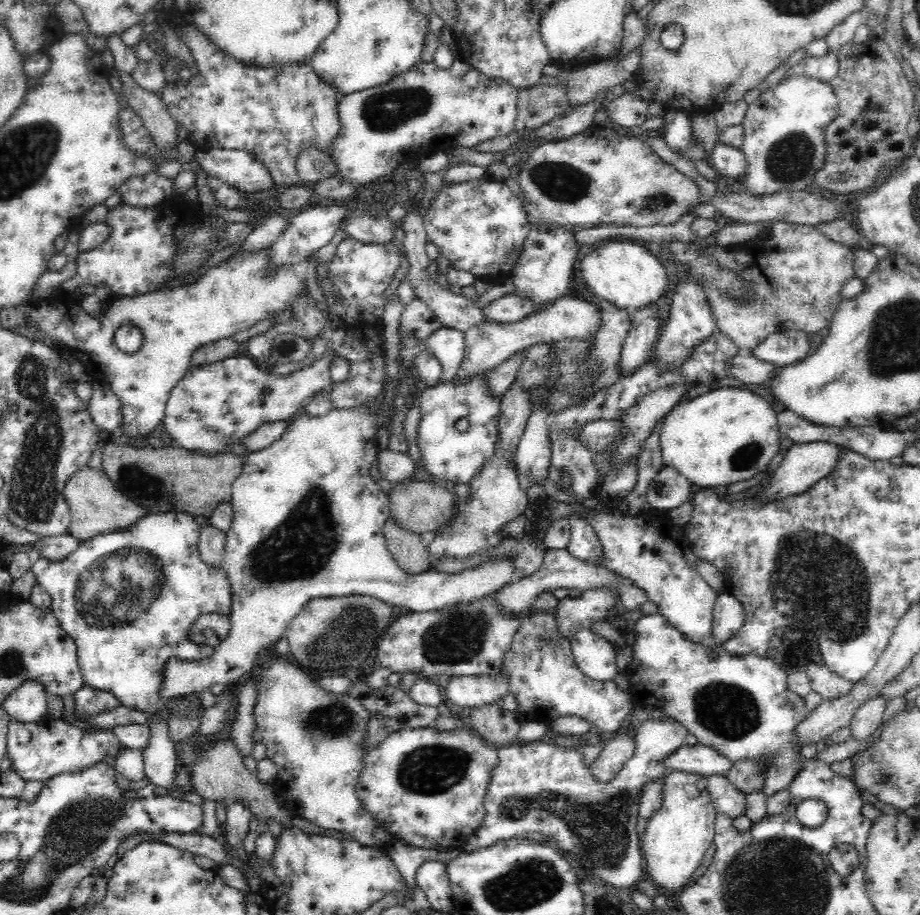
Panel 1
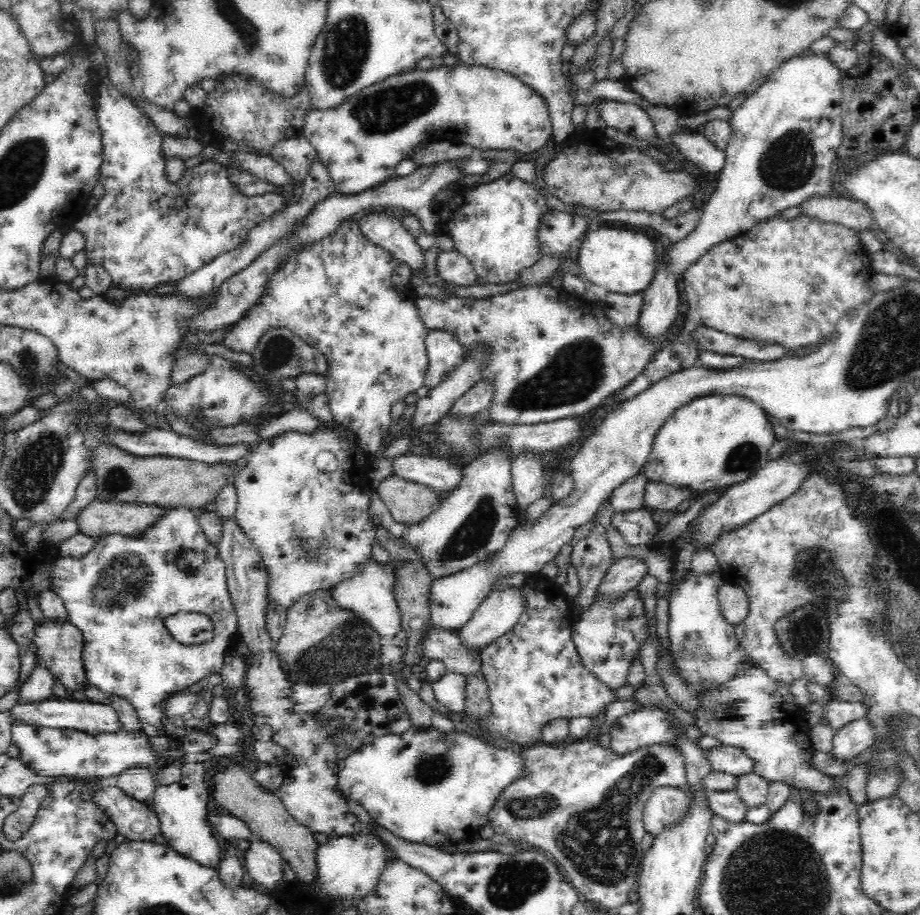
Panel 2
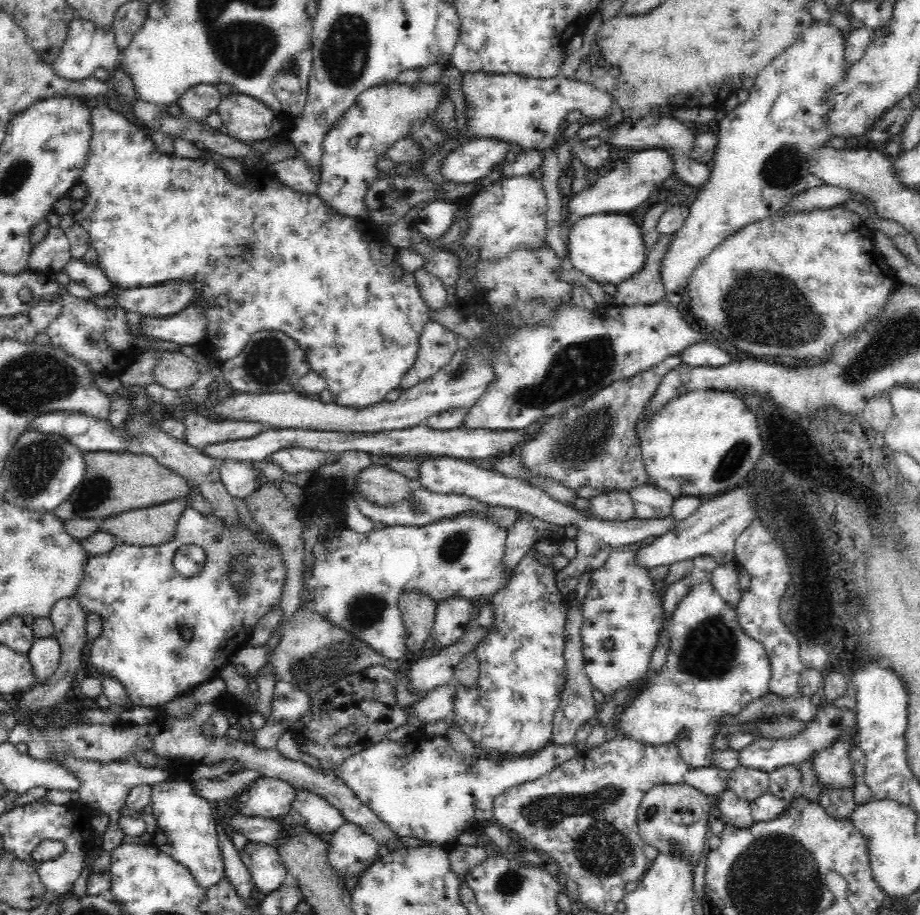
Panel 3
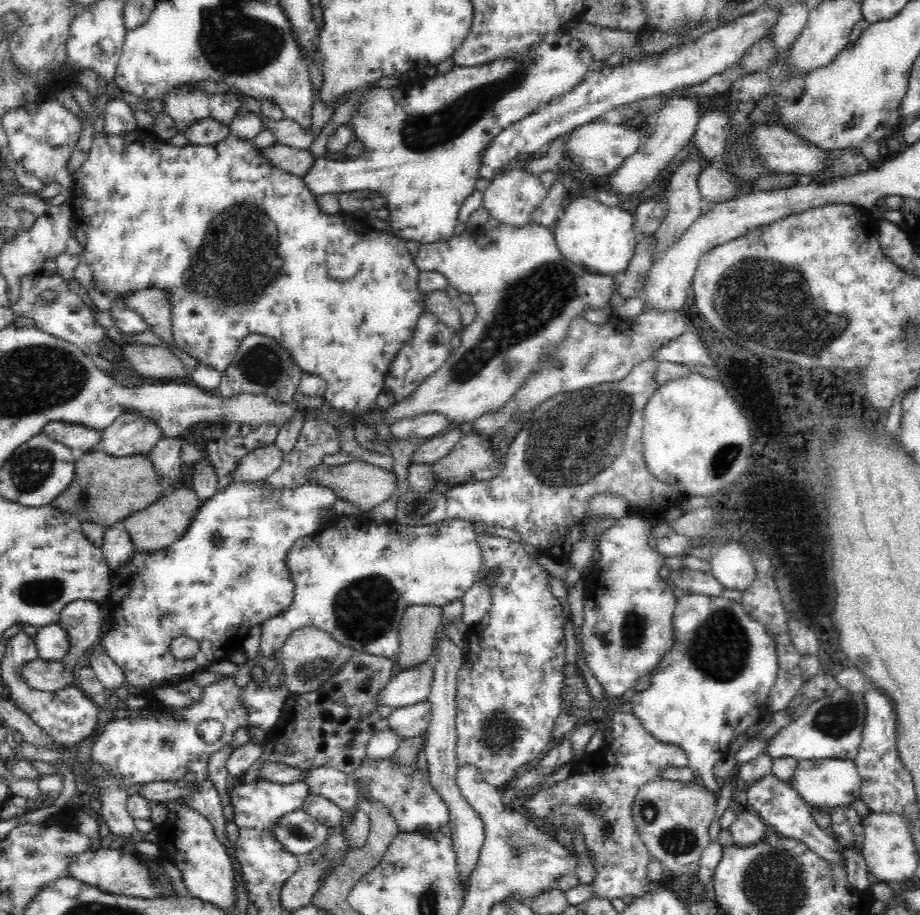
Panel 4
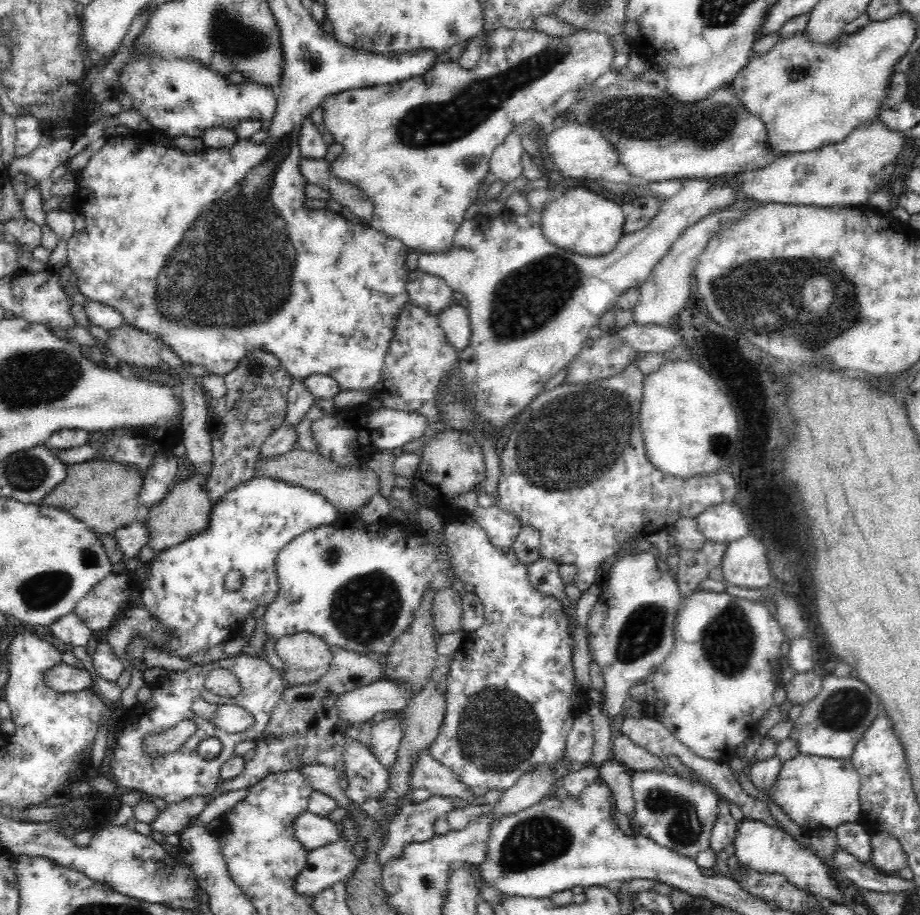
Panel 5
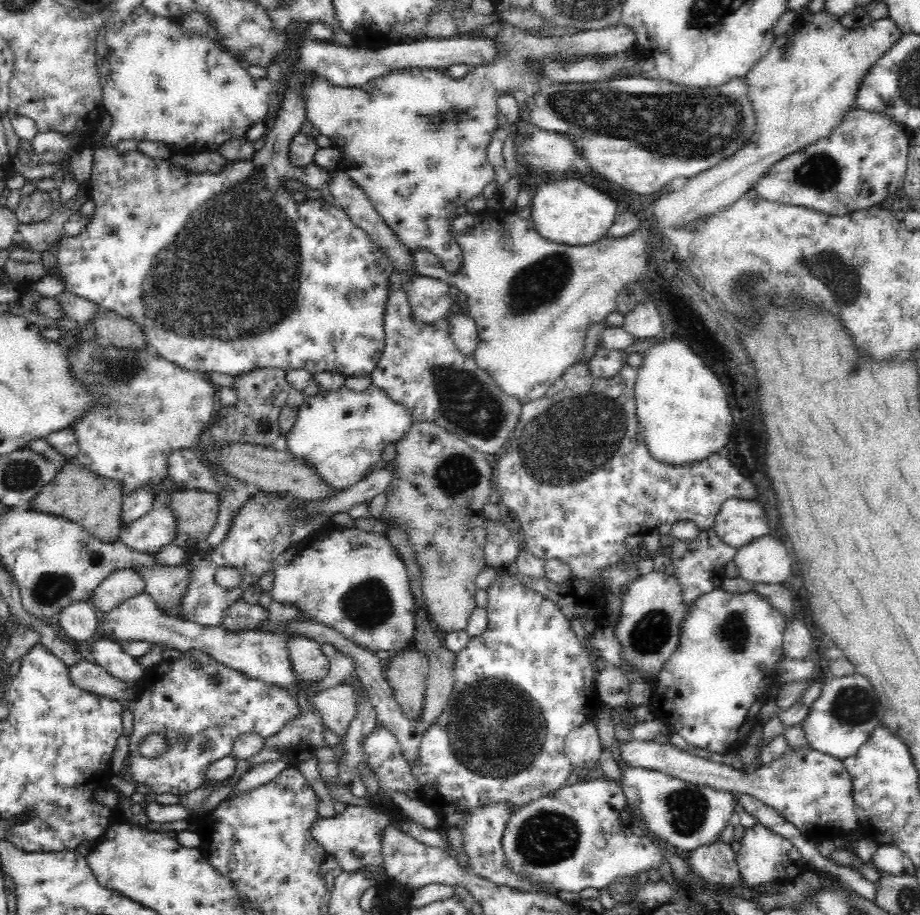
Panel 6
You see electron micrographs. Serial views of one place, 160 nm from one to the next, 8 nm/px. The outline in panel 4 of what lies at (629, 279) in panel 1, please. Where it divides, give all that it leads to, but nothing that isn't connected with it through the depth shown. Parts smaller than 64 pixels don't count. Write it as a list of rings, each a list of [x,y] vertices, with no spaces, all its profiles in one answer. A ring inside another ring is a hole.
[[[590,198],[572,200],[566,218],[554,231],[555,250],[566,260],[586,268],[587,272],[614,276],[624,272],[634,257],[637,233],[634,230],[635,217],[620,208],[608,208]]]

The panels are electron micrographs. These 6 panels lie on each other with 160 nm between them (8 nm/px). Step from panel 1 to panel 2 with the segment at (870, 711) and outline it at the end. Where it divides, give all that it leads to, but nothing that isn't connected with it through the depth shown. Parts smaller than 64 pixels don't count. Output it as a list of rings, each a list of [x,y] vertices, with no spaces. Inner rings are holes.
[[[860,718],[835,732],[831,756],[838,761],[852,761],[875,744],[876,728],[868,718]]]

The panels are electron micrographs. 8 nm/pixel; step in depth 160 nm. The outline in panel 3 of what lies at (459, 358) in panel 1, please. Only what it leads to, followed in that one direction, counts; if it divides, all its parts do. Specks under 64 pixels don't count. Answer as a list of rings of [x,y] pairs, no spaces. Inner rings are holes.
[[[430,320],[423,326],[419,342],[416,364],[402,377],[400,387],[403,390],[434,376],[453,360],[457,352],[457,336],[436,321]]]

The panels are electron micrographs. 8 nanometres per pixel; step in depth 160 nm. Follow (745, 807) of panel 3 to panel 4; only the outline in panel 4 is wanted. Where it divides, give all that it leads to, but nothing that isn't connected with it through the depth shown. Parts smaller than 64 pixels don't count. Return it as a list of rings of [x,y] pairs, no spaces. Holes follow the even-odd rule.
[[[745,808],[736,813],[733,822],[729,830],[738,847],[752,847],[765,838],[768,826],[752,809]]]

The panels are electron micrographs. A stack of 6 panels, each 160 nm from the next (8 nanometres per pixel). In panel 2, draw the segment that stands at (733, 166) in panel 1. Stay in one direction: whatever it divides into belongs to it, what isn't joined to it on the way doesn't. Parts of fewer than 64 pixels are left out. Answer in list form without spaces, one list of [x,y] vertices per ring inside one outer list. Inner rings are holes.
[[[700,130],[674,132],[669,142],[674,142],[677,156],[687,162],[694,162],[704,172],[717,173],[725,165],[725,151],[720,150]]]

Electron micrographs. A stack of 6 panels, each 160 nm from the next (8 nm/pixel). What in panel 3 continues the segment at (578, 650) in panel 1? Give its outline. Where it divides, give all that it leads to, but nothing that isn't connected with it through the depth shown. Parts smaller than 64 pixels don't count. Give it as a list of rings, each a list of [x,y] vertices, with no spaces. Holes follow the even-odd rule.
[[[630,543],[614,548],[605,563],[584,580],[589,587],[581,612],[582,665],[593,689],[608,698],[624,690],[632,680],[647,675],[658,632],[664,628],[660,594],[648,577],[648,570],[634,560],[640,546],[640,543]]]

